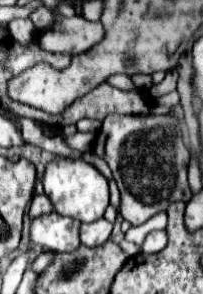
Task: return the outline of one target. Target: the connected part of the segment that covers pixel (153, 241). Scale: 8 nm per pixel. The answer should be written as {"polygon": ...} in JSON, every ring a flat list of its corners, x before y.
{"polygon":[[151,231,143,243,143,253,159,253,167,245,165,231]]}

